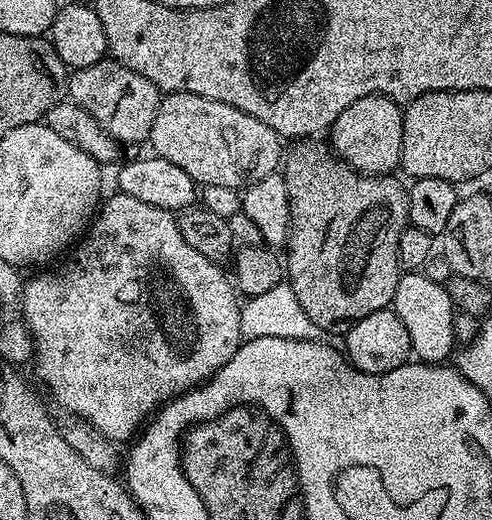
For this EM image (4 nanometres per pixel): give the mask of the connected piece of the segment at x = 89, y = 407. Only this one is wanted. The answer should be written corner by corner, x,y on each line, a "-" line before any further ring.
113,193
109,199
107,196
91,220
86,234
75,244
75,247
76,252
61,267
56,267
53,271
44,271
30,281
28,279
18,295
20,311
24,314
22,323
35,344
36,375
48,386
53,401
62,410
68,411
64,413
94,425
94,429
98,429
98,433
102,433
107,439
131,440
169,399
174,399
185,391
191,391
201,383
207,383
218,369
222,369
222,365
226,365
226,361
230,361
230,357
234,357
242,342
240,337
242,303
233,280
229,276
228,279
224,276
225,268
219,263
207,260
202,253
192,249
182,239
177,216
171,211
163,211
160,207
146,205
146,201
138,201
138,197
119,193

